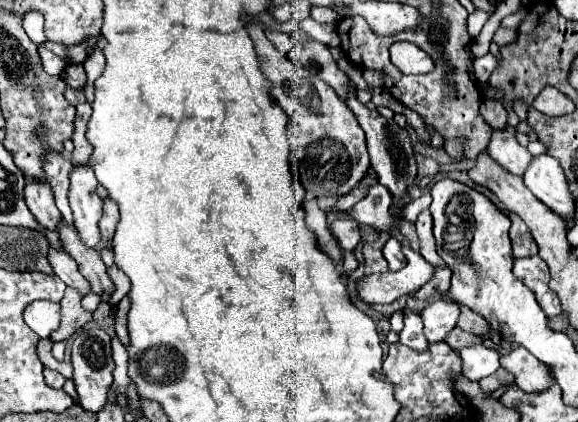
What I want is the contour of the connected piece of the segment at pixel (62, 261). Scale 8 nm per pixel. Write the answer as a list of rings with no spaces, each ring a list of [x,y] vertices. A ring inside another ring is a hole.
[[[51,248],[51,250],[49,250],[49,262],[51,262],[55,274],[57,274],[69,288],[79,290],[81,296],[85,296],[85,294],[91,292],[91,284],[89,284],[87,278],[79,272],[77,262],[75,262],[69,254],[63,254],[63,252]]]

